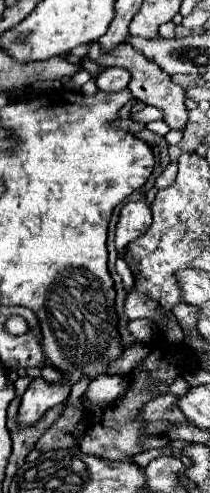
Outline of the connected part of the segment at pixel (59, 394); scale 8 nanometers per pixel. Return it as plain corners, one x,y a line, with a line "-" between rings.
35,377
31,381
31,385
27,387
25,395
21,397
21,405
17,409
17,425
21,427
29,427
33,423
37,423
51,407
63,403
69,395
69,387
59,383
59,385
51,385
47,381
43,381
41,377

